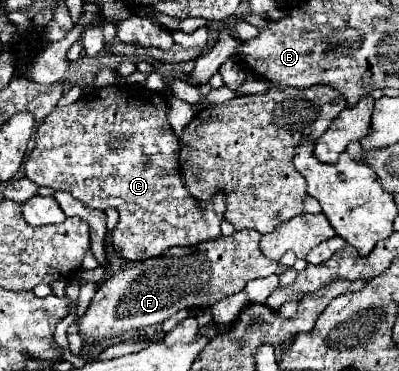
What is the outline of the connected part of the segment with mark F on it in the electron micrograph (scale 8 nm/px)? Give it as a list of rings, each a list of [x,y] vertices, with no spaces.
[[[242,230],[196,246],[172,246],[160,256],[146,258],[132,268],[116,272],[102,282],[80,320],[82,338],[86,342],[98,342],[120,332],[162,324],[178,310],[210,308],[220,298],[244,290],[250,280],[274,274],[278,262],[262,256],[258,250],[260,238],[254,230]]]

